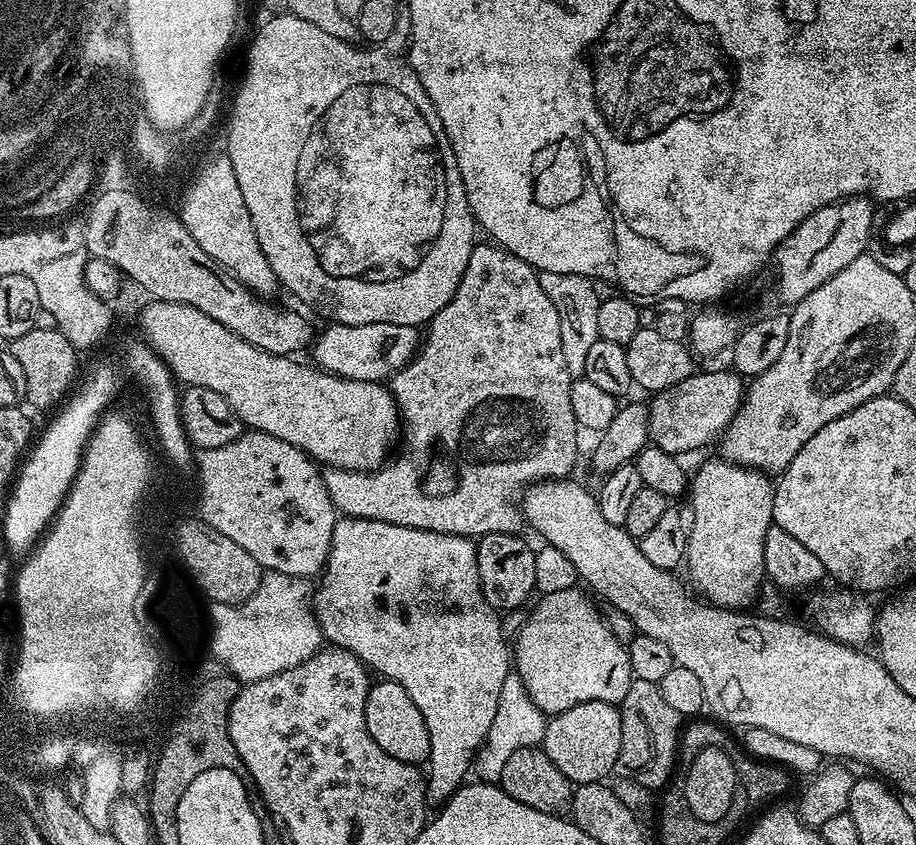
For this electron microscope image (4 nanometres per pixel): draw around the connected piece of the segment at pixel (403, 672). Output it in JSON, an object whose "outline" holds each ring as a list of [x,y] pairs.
{"outline":[[[345,516],[337,519],[332,535],[332,549],[328,555],[328,563],[319,577],[318,587],[314,592],[314,611],[316,621],[320,623],[320,635],[329,645],[344,648],[350,654],[360,659],[365,668],[379,674],[385,680],[398,682],[410,694],[414,706],[422,710],[422,718],[426,722],[426,730],[430,730],[430,754],[426,764],[426,800],[429,805],[442,806],[462,787],[466,777],[473,767],[476,751],[480,743],[486,738],[487,730],[494,719],[498,709],[498,694],[502,691],[502,684],[510,674],[510,644],[504,641],[504,632],[500,629],[500,620],[497,609],[486,602],[482,594],[482,586],[478,576],[478,558],[476,557],[476,540],[467,536],[442,534],[430,530],[418,530],[410,526],[394,526],[390,522],[378,522],[370,518]]]}

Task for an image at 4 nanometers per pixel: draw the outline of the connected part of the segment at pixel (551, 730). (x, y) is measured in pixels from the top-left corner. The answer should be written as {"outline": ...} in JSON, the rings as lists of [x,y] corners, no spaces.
{"outline":[[[582,702],[578,706],[570,706],[570,710],[562,710],[547,721],[542,747],[550,762],[554,762],[554,766],[558,766],[558,770],[562,770],[562,774],[566,774],[573,785],[601,783],[605,779],[604,775],[615,769],[618,750],[622,750],[622,718],[619,707],[606,702]]]}

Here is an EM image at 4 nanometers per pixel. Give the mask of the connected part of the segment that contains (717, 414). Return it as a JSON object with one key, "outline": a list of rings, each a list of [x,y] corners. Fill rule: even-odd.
{"outline":[[[697,370],[690,378],[655,393],[650,400],[648,422],[651,443],[674,457],[679,457],[680,452],[696,452],[707,444],[715,445],[738,414],[746,391],[745,381],[740,375],[735,370],[727,371]]]}

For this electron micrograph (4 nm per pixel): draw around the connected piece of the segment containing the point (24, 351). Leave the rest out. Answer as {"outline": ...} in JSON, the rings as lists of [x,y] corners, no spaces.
{"outline":[[[31,328],[10,342],[14,359],[22,365],[26,377],[25,401],[36,408],[52,408],[64,404],[66,397],[73,391],[81,371],[78,350],[57,330]]]}

